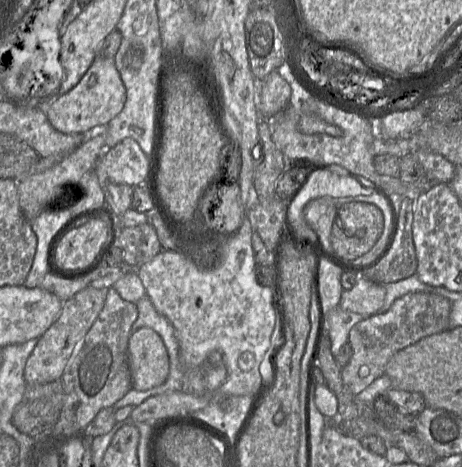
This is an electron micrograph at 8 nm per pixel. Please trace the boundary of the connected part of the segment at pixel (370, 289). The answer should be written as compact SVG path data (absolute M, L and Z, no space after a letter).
M360 275L351 289L343 290L338 306L344 311L370 317L377 314L385 299L385 285Z

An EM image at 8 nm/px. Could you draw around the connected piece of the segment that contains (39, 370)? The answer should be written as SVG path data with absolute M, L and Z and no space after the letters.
M87 287L63 302L57 320L42 334L30 354L24 368L27 385L39 385L59 380L76 345L89 331L102 310L109 288Z

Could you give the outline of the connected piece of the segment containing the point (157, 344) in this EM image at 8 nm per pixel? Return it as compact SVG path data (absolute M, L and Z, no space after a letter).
M141 327L132 332L128 342L132 388L146 391L162 385L169 374L169 357L160 335Z

